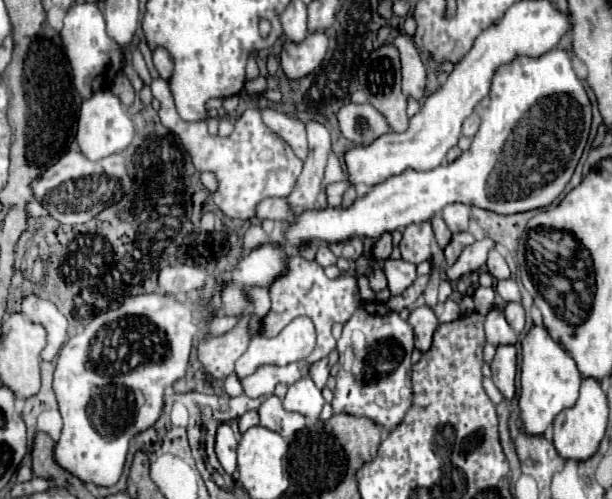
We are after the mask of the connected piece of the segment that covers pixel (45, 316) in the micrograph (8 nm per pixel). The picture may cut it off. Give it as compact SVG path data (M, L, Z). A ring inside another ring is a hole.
M30 294L22 300L22 314L26 314L32 322L42 322L48 332L48 344L42 352L42 360L52 362L58 358L58 352L68 338L68 320L66 316L56 308L54 302L42 300L36 294Z

